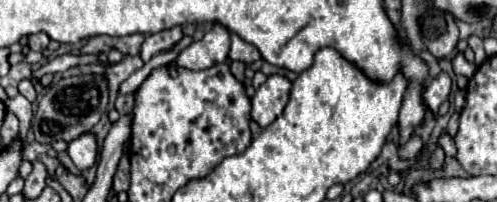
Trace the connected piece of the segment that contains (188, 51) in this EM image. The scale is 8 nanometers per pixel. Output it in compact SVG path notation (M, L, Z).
M215 22L213 28L199 42L193 42L179 54L175 64L189 70L203 70L223 62L227 54L229 54L229 30L223 24Z

